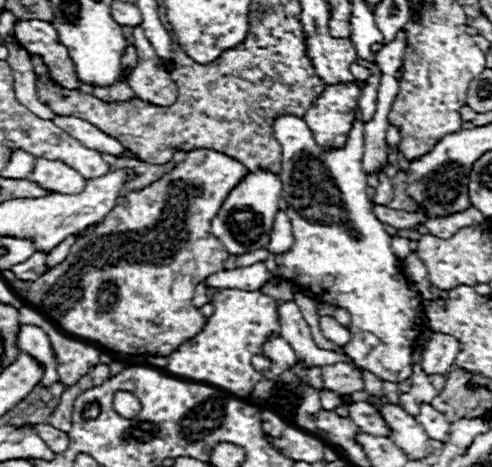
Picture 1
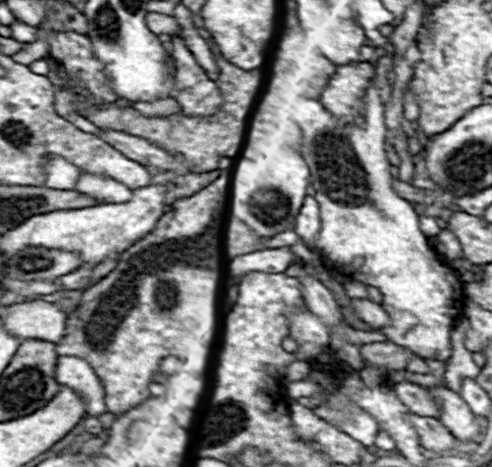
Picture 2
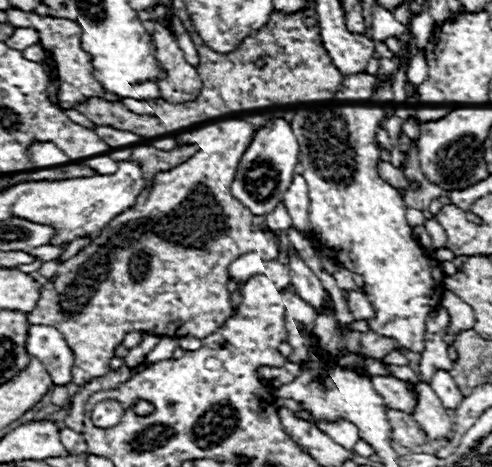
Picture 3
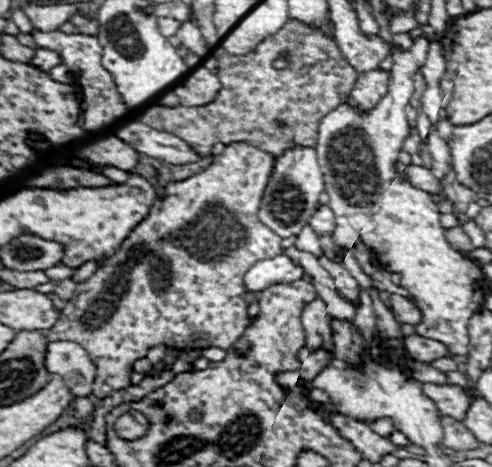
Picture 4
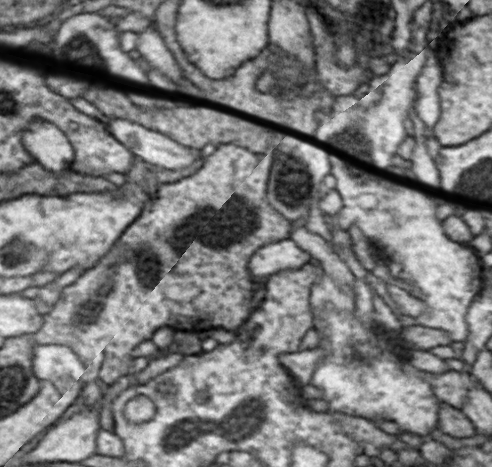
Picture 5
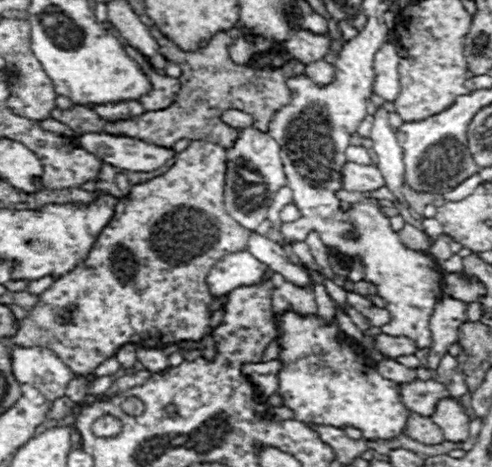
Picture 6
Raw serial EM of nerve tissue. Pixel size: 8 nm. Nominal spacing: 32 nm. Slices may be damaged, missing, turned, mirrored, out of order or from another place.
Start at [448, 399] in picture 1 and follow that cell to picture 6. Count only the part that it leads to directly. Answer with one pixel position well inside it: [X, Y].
[482, 349]

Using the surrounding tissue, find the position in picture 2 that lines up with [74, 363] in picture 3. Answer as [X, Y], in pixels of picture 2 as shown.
[107, 391]

